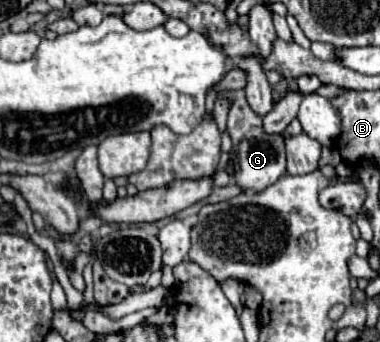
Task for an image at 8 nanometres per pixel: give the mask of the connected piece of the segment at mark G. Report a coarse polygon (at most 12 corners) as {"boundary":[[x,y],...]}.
{"boundary":[[245,90],[223,92],[237,186],[261,192],[285,174],[283,136],[261,130]]}

